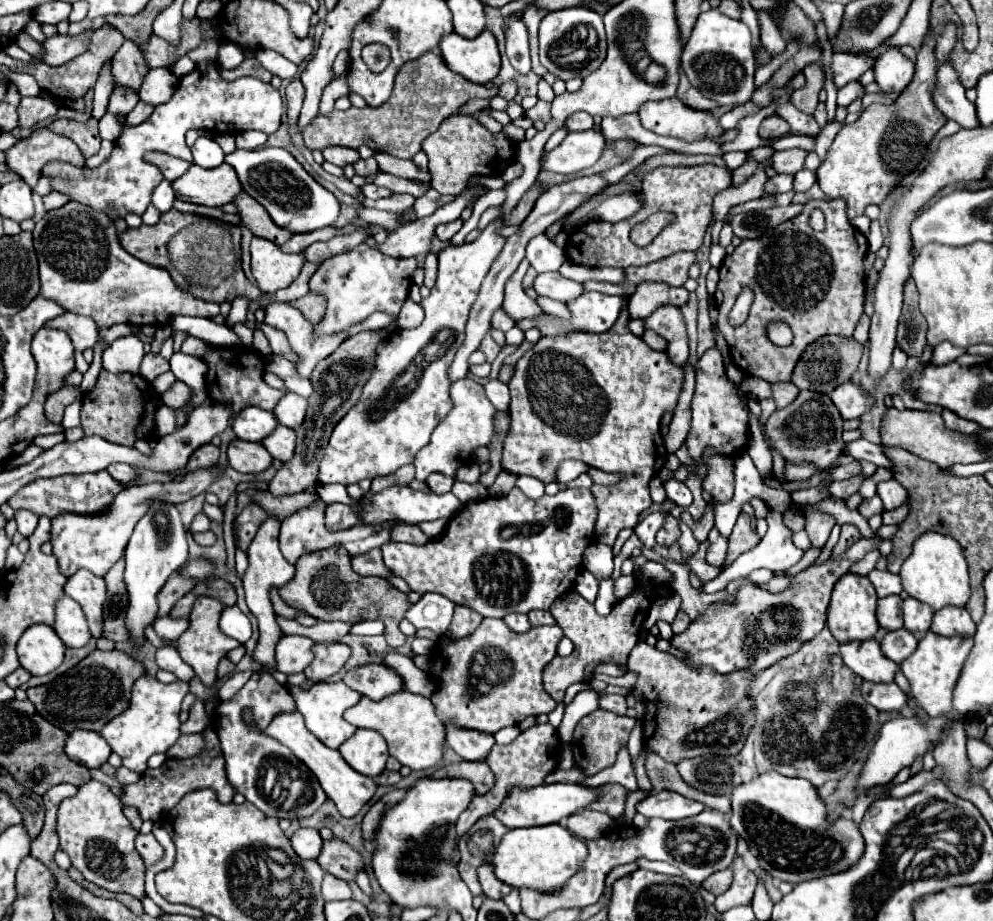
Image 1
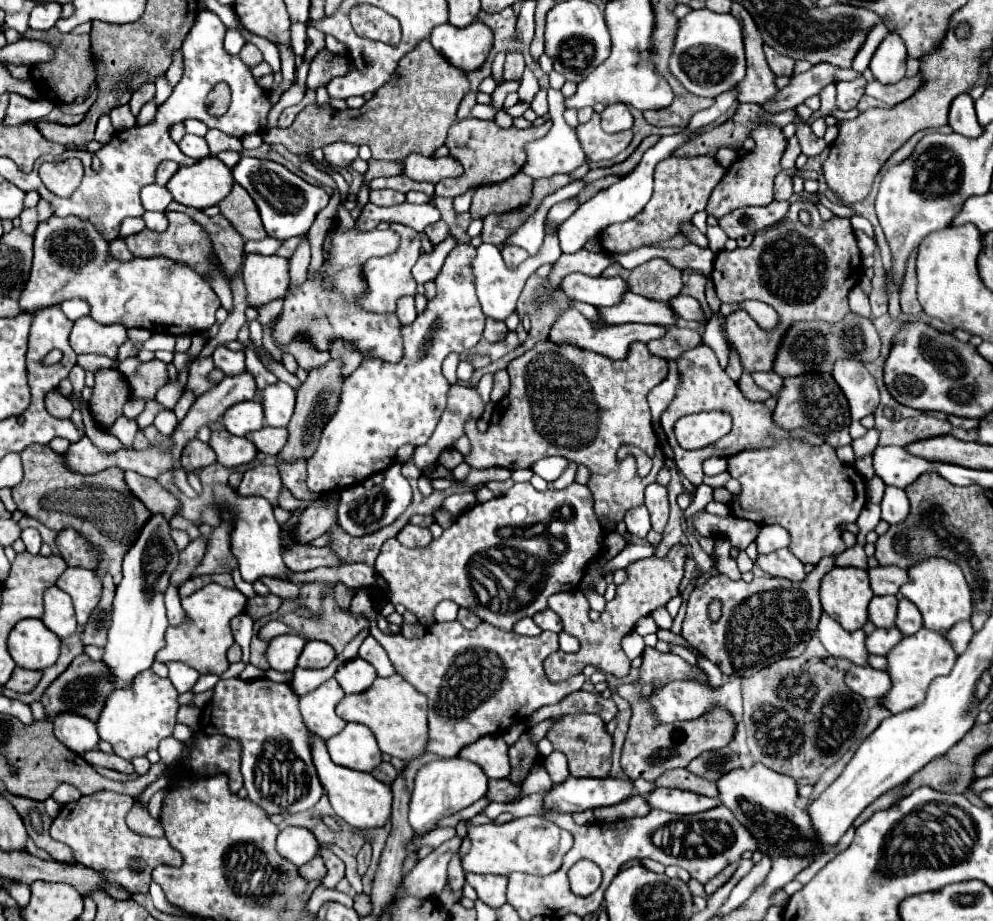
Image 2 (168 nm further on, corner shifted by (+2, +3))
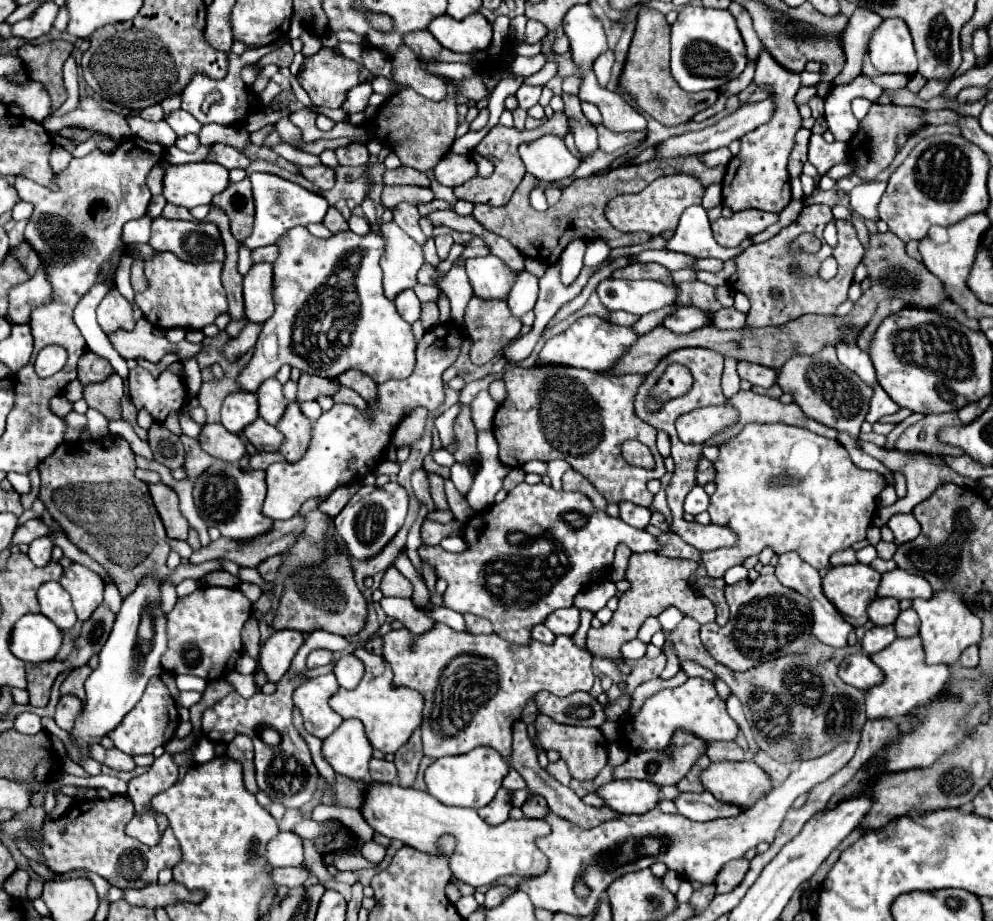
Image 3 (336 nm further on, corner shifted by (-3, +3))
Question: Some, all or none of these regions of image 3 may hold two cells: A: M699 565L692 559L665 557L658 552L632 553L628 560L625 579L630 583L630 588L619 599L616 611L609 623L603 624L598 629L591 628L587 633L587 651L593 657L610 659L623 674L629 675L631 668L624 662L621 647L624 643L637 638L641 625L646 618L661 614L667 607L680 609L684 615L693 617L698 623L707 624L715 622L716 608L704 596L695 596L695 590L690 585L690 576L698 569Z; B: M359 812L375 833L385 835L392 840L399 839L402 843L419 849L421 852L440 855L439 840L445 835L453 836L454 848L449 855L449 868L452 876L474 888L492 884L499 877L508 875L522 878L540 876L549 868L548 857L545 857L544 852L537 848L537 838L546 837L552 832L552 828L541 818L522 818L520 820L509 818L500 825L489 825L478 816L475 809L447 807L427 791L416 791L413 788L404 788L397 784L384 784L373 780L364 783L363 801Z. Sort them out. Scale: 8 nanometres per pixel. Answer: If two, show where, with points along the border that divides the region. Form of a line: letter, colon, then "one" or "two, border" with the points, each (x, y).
A: one
B: one

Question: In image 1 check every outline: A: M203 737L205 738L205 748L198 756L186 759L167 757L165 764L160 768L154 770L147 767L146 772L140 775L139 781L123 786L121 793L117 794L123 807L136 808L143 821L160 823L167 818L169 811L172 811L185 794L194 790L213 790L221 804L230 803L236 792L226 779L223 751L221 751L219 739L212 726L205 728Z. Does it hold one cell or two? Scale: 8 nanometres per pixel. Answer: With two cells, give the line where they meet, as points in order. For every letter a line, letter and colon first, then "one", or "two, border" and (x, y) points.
A: one

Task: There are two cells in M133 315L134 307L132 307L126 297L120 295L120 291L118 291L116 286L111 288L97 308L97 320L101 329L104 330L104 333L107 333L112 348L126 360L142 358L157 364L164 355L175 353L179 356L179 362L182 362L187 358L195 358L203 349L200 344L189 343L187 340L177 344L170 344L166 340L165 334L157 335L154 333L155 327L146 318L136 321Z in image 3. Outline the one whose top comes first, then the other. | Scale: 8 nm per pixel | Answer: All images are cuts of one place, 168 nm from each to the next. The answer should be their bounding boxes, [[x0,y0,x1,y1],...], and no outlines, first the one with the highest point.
[[97,286,136,333],[107,318,203,364]]

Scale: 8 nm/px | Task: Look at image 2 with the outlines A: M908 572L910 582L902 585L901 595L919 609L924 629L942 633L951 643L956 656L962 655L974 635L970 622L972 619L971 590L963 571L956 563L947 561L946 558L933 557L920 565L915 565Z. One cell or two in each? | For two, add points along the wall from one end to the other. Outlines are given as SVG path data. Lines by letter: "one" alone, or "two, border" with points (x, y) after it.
A: two, border (969, 621), (962, 620), (957, 623), (946, 635)

